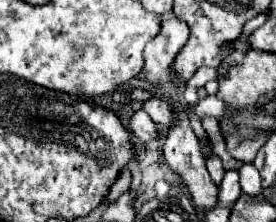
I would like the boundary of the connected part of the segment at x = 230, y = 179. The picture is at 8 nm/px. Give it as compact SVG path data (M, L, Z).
M228 170L224 180L222 180L222 186L220 186L220 192L218 192L218 204L220 206L232 206L240 196L240 184L238 184L238 170Z

